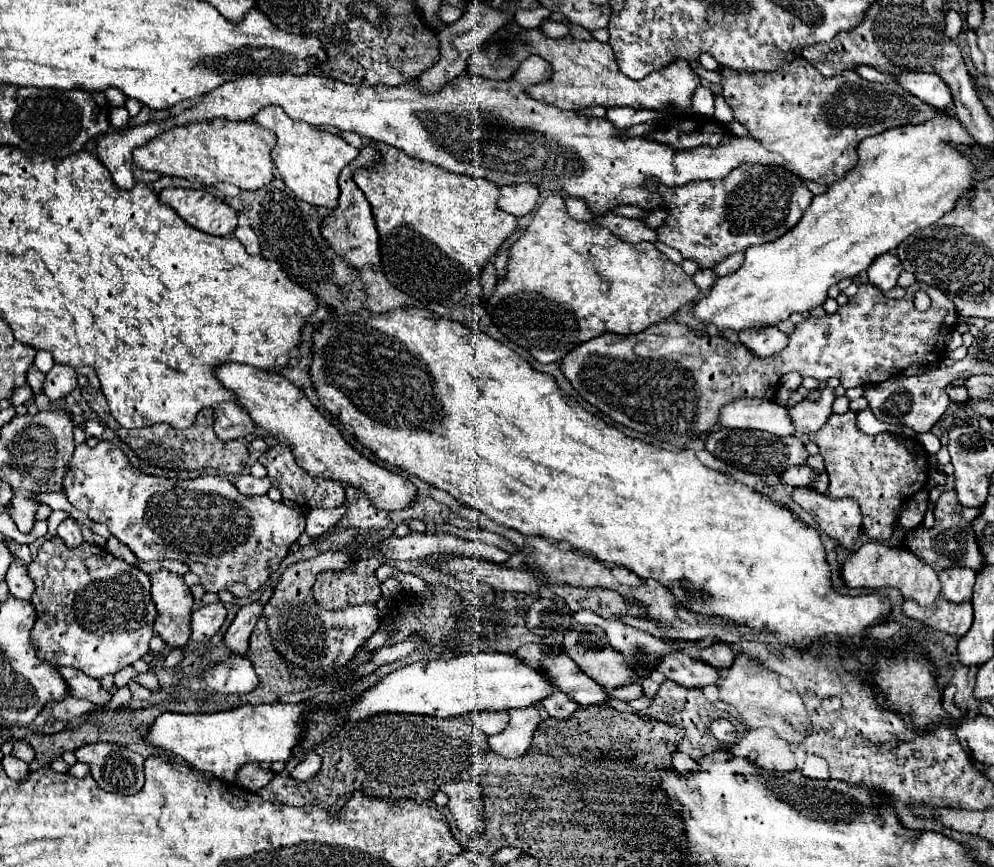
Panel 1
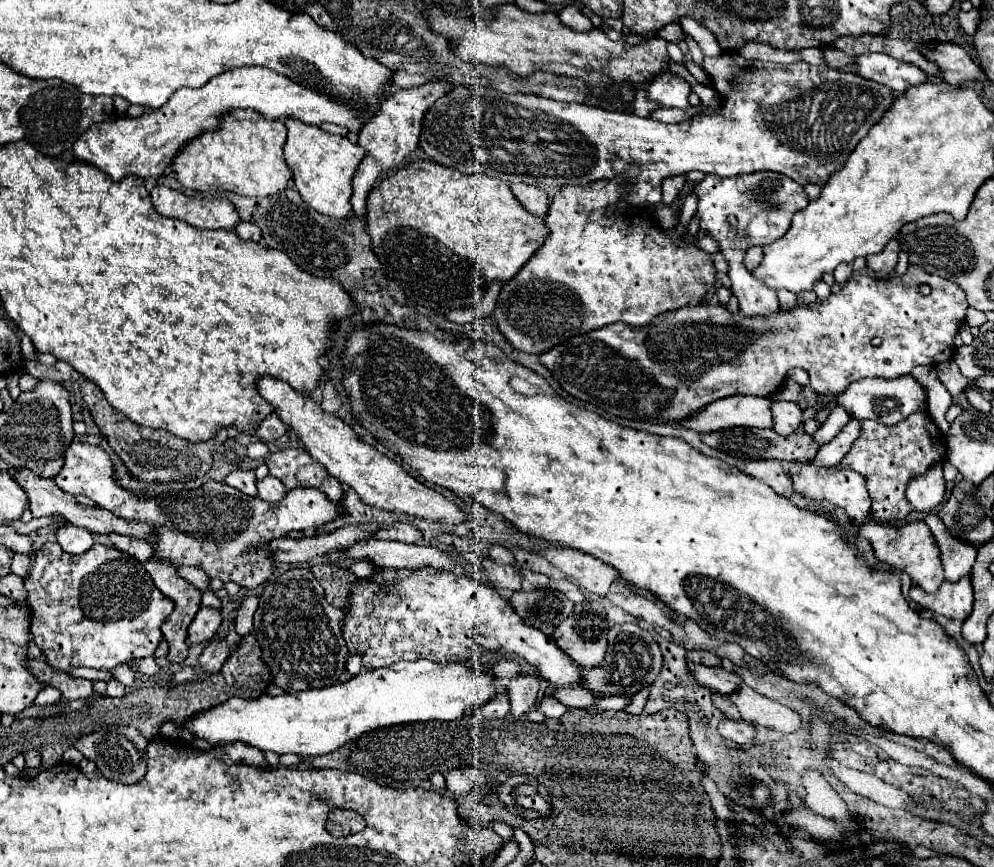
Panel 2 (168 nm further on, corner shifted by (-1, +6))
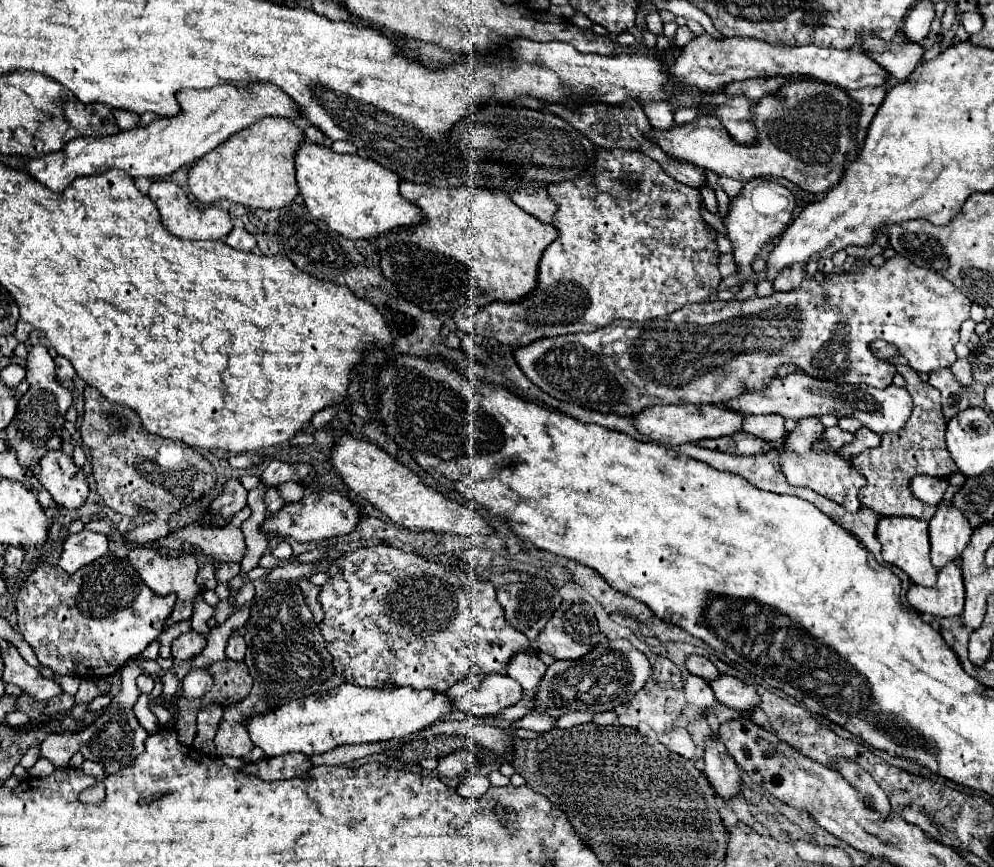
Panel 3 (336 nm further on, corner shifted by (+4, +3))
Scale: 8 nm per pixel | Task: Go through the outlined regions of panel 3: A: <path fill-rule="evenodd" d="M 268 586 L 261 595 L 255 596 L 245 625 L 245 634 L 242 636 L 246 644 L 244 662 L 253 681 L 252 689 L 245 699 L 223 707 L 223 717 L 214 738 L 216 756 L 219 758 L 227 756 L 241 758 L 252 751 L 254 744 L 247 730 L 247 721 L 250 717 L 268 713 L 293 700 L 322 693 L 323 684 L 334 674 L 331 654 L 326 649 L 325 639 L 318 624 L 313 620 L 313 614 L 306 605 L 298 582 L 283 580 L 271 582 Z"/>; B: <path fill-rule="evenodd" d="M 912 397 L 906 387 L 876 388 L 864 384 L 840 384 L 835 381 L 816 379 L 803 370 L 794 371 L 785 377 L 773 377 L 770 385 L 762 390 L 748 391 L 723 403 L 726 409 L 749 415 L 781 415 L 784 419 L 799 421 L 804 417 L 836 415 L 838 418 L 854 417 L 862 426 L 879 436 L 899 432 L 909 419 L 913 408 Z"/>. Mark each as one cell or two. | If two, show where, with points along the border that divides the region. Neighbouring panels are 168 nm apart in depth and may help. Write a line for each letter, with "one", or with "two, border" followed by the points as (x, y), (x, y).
A: one
B: one

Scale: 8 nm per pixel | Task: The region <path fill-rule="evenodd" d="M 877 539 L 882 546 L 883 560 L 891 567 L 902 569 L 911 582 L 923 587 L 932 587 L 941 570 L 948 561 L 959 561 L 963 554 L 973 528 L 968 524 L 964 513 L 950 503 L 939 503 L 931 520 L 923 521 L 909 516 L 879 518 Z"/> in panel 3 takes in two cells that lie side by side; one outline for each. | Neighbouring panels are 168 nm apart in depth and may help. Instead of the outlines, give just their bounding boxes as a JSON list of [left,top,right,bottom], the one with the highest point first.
[[928,503,973,570],[877,516,938,587]]

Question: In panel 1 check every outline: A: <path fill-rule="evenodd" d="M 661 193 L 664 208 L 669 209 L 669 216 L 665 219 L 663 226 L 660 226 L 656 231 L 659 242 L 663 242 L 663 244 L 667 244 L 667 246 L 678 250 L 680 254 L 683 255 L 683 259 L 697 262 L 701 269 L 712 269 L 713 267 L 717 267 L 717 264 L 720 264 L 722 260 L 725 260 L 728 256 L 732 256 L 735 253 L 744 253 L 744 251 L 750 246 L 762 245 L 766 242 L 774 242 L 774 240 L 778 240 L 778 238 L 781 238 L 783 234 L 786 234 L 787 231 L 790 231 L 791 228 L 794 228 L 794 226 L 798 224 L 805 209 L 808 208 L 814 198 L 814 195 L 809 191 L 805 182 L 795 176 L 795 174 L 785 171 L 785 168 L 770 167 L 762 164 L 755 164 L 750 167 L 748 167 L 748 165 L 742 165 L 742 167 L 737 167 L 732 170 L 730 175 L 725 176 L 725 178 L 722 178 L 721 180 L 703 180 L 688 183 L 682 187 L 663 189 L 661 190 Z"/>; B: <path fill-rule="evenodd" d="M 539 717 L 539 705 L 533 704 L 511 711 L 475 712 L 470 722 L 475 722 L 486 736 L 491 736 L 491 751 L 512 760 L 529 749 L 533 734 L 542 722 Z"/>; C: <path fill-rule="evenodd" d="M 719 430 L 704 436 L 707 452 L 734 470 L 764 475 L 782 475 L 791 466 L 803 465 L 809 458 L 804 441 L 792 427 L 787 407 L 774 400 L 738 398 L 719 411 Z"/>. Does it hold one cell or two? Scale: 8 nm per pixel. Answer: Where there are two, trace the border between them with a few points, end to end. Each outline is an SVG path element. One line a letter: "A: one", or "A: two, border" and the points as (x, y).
A: one
B: two, border (508, 711), (509, 718), (504, 728), (491, 736)
C: two, border (720, 427), (761, 429), (779, 436), (796, 434)

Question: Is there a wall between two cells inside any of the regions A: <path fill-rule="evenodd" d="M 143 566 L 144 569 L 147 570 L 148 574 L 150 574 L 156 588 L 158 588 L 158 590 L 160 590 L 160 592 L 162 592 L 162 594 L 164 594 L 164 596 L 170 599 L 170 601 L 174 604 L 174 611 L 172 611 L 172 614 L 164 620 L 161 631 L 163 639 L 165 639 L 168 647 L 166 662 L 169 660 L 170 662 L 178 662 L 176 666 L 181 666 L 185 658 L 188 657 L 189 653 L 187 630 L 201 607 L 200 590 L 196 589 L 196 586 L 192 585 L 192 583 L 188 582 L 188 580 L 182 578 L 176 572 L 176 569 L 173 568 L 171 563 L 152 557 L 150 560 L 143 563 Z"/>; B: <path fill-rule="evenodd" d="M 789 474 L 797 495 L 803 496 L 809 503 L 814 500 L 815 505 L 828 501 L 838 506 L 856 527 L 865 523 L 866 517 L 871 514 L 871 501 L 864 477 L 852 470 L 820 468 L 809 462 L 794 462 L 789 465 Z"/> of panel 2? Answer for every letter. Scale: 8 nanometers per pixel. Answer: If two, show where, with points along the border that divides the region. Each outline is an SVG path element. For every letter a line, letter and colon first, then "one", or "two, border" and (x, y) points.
A: one
B: one

